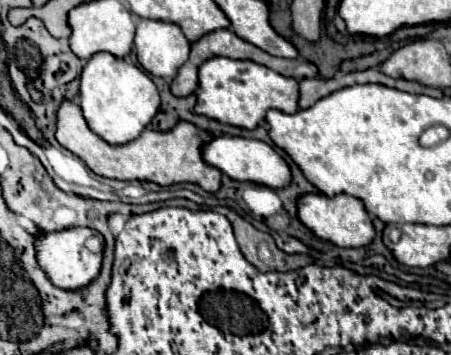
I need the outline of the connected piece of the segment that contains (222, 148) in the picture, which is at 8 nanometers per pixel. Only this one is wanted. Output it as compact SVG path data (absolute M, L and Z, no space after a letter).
M215 137L211 143L203 147L203 157L209 165L221 169L235 181L247 181L255 185L263 185L269 189L281 189L291 183L291 169L287 161L267 143L257 139L243 137Z

